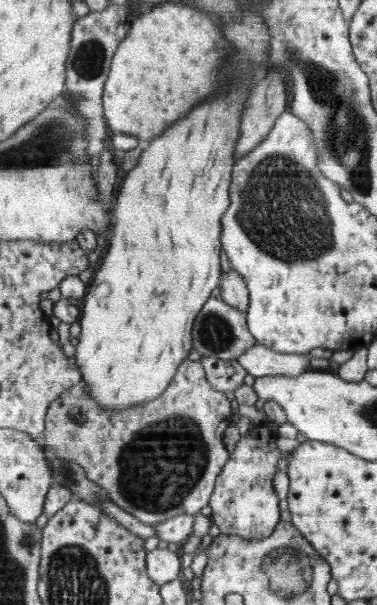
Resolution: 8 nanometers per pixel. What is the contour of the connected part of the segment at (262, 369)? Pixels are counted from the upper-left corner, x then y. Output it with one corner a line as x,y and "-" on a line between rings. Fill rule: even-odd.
259,342
249,348
238,362
254,377
269,375
299,376
309,372
310,357
307,355
275,352

